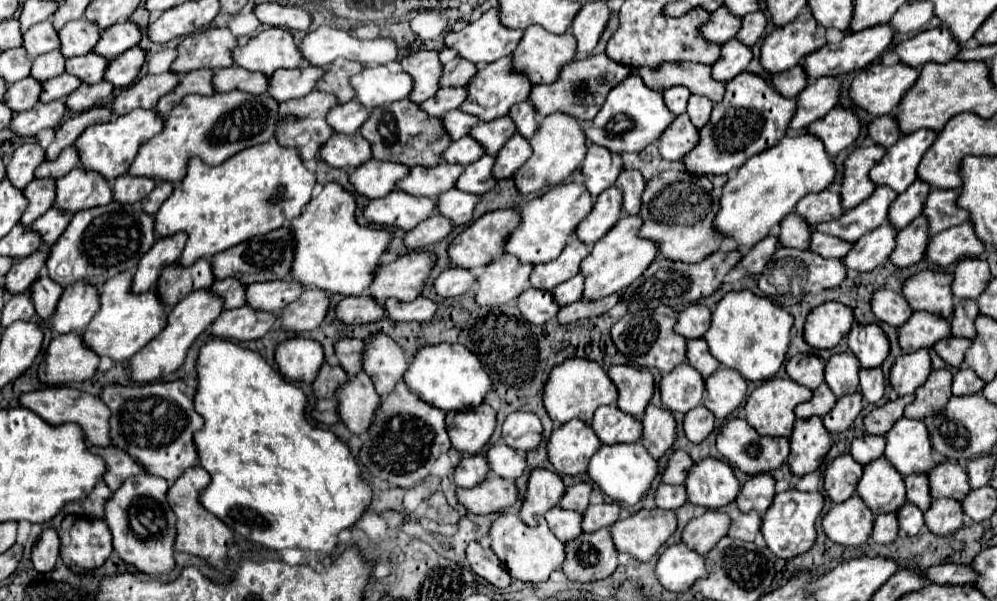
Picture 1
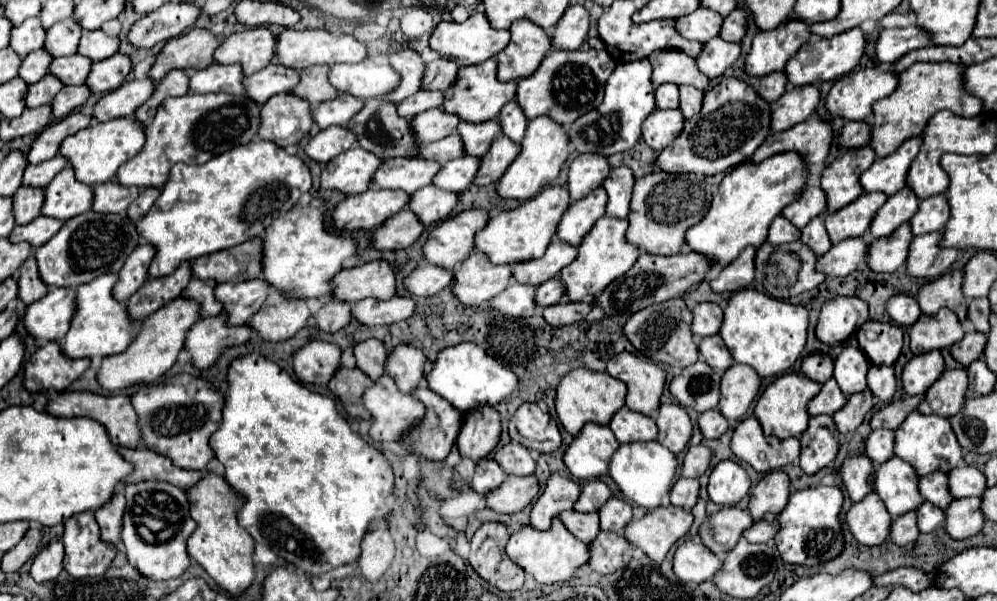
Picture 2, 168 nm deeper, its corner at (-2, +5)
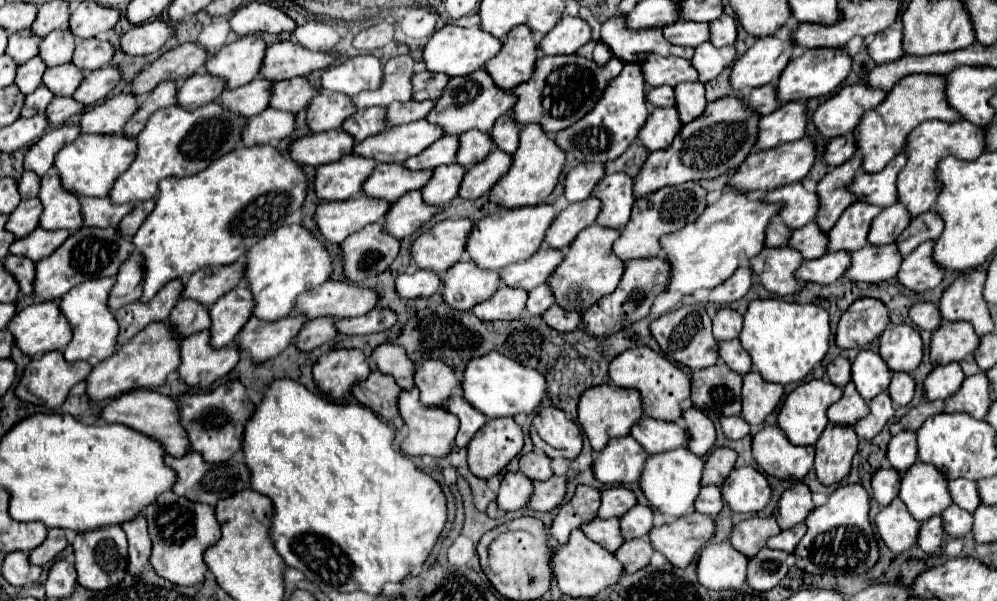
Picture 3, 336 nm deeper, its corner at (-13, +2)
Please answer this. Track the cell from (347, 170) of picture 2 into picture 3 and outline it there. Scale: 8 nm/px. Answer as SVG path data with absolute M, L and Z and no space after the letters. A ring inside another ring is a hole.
M343 156L343 160L323 164L315 172L313 190L317 198L323 200L347 200L361 194L363 180L367 180L371 168L375 168L375 160L361 156Z

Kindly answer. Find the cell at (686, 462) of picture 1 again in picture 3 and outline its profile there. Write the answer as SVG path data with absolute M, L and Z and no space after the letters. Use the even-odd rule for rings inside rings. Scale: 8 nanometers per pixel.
M715 448L707 456L707 464L705 464L705 470L703 470L703 486L707 486L707 484L723 486L725 478L735 468L735 462L737 462L737 452L735 450Z

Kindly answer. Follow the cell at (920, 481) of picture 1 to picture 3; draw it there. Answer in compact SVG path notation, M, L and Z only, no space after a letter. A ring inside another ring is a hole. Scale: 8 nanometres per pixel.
M949 480L949 490L951 490L953 502L963 510L973 514L981 506L979 490L973 480Z

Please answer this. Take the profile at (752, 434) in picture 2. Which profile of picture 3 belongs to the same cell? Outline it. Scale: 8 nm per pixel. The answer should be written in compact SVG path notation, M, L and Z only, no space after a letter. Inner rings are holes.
M765 426L753 438L753 458L765 474L799 482L813 468L815 448L793 446L779 426Z

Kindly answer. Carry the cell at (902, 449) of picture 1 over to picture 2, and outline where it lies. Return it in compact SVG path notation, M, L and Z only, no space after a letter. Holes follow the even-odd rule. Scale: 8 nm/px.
M918 411L910 413L902 421L902 425L894 431L894 455L904 459L906 463L910 463L916 469L918 477L924 477L932 471L948 473L950 469L958 467L962 461L960 445L948 425L948 419L938 417L938 415L922 415Z

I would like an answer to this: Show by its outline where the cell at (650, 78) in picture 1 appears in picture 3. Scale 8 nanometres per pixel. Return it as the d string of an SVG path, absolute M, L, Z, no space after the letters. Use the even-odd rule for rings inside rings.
M651 54L647 60L641 64L641 72L645 78L645 84L649 88L655 86L675 86L679 82L695 82L697 72L691 68L691 62L685 58L675 58L675 56L659 56Z

